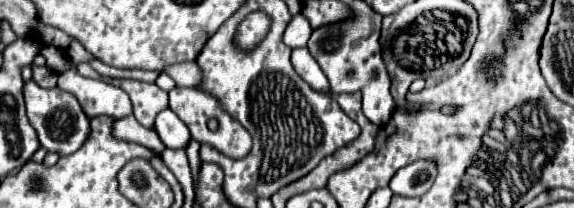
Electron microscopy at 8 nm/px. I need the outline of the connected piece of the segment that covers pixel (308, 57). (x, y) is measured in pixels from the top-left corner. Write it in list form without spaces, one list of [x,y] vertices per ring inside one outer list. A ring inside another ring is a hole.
[[[294,48],[292,50],[292,66],[314,90],[330,92],[328,80],[326,80],[322,68],[318,66],[318,62],[314,60],[314,56],[310,54],[308,48]]]

